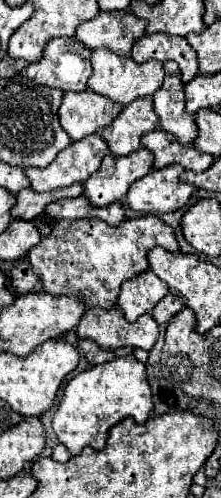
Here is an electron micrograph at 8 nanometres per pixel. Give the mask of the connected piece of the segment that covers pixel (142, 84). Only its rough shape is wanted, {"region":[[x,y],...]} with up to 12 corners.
{"region":[[95,49],[87,87],[123,105],[149,97],[161,61],[135,63]]}

